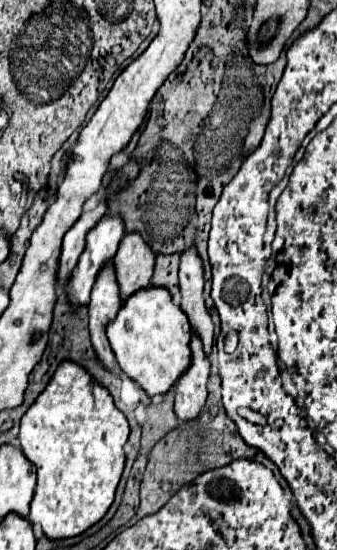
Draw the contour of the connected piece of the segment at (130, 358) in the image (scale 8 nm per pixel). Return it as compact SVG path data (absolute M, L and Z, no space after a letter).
M149 286L149 288L133 294L133 298L129 298L129 302L125 302L121 306L121 310L117 312L117 318L109 324L107 336L109 336L109 344L111 344L111 350L117 358L121 372L127 378L131 378L133 382L137 382L137 386L141 390L145 390L145 394L149 398L165 396L191 366L191 348L189 348L191 326L189 326L189 320L185 318L185 314L181 314L181 308L171 302L171 294L165 288Z

